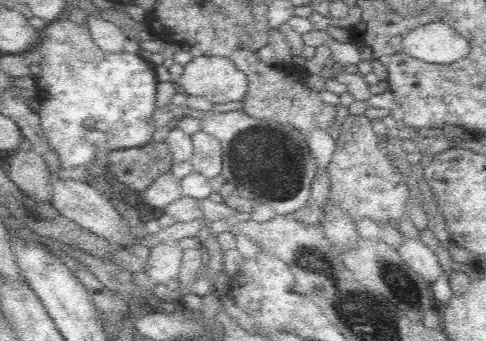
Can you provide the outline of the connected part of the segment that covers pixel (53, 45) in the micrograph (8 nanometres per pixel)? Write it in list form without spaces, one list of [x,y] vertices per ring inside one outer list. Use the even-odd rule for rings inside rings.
[[[54,20],[42,30],[40,41],[35,49],[44,60],[39,63],[40,72],[34,76],[37,88],[36,98],[40,100],[39,110],[42,121],[42,132],[48,138],[48,143],[60,158],[62,170],[88,167],[100,156],[97,147],[86,140],[86,119],[94,119],[92,129],[103,131],[107,142],[105,151],[140,148],[153,140],[156,127],[152,114],[156,107],[156,66],[145,61],[138,52],[134,55],[126,51],[108,53],[102,51],[93,40],[86,23],[79,25],[69,20]]]

